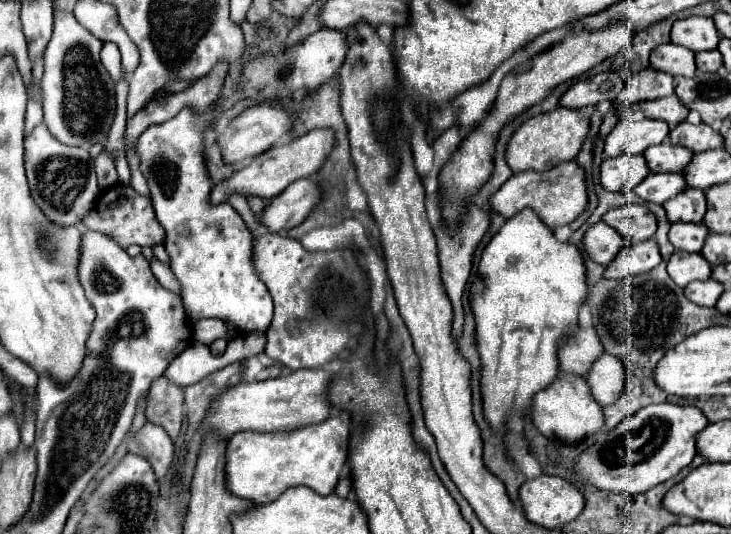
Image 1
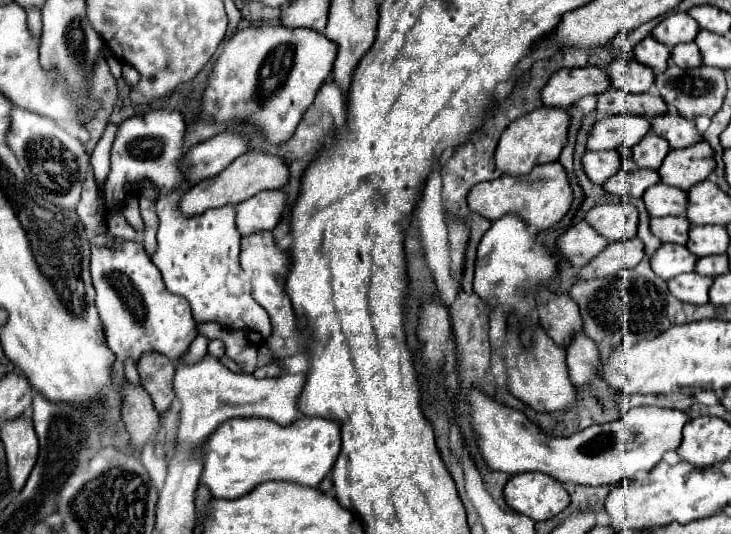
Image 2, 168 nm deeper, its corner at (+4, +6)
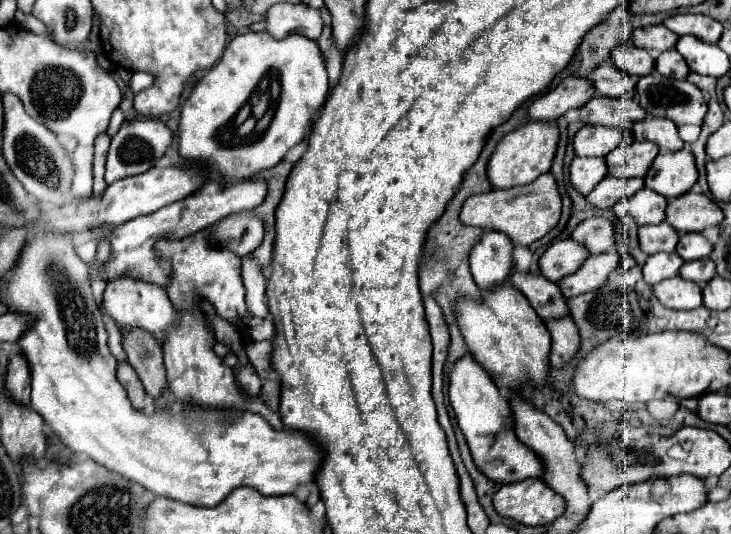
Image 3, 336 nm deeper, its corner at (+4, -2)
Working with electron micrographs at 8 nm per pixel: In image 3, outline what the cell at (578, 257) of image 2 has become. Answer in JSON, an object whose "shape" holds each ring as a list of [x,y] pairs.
{"shape":[[[572,238],[558,240],[548,246],[548,250],[540,258],[542,276],[552,282],[558,282],[562,280],[562,276],[574,274],[588,256],[590,252],[586,250],[586,246],[576,244]]]}

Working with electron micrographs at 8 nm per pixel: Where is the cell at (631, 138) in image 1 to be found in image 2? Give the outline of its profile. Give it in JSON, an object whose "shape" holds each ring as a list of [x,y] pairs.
{"shape":[[[610,116],[598,120],[592,130],[588,132],[586,150],[612,150],[620,146],[634,146],[638,144],[646,132],[650,130],[650,122],[640,116]]]}

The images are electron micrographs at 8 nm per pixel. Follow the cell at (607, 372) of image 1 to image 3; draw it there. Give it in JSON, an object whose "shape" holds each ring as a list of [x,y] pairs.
{"shape":[[[564,316],[560,320],[550,320],[546,322],[546,326],[552,336],[550,364],[552,368],[564,368],[580,350],[580,332],[574,320],[570,320],[570,316]]]}

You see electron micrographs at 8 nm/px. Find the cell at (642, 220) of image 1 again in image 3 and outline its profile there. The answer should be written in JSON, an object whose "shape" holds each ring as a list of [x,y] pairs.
{"shape":[[[588,218],[576,226],[572,232],[572,238],[580,244],[584,244],[590,254],[602,254],[614,248],[616,244],[616,226],[608,218]]]}

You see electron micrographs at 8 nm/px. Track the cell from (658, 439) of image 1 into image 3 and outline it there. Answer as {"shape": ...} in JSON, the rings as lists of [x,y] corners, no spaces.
{"shape":[[[470,354],[458,360],[452,376],[452,392],[448,390],[452,410],[456,414],[458,426],[462,428],[466,442],[470,442],[470,452],[478,470],[498,484],[518,482],[526,478],[542,478],[546,472],[544,462],[534,454],[526,444],[520,444],[514,432],[514,414],[508,404],[508,398],[496,388],[484,368],[478,368]]]}

